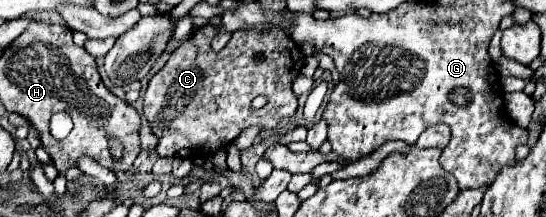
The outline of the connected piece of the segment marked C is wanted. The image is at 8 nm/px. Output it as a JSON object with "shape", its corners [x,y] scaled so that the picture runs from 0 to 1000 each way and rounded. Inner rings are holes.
{"shape":[[[377,111],[337,184],[271,387],[264,525],[289,627],[293,719],[348,737],[385,719],[458,581],[498,599],[542,525],[546,452],[535,424],[535,378],[557,313],[557,240],[527,166],[462,166],[462,147],[425,147],[421,194],[403,240],[392,240],[388,184],[399,138],[399,120]],[[473,240],[484,258],[476,295],[465,286]],[[469,442],[491,452],[476,507],[462,507]]]}

